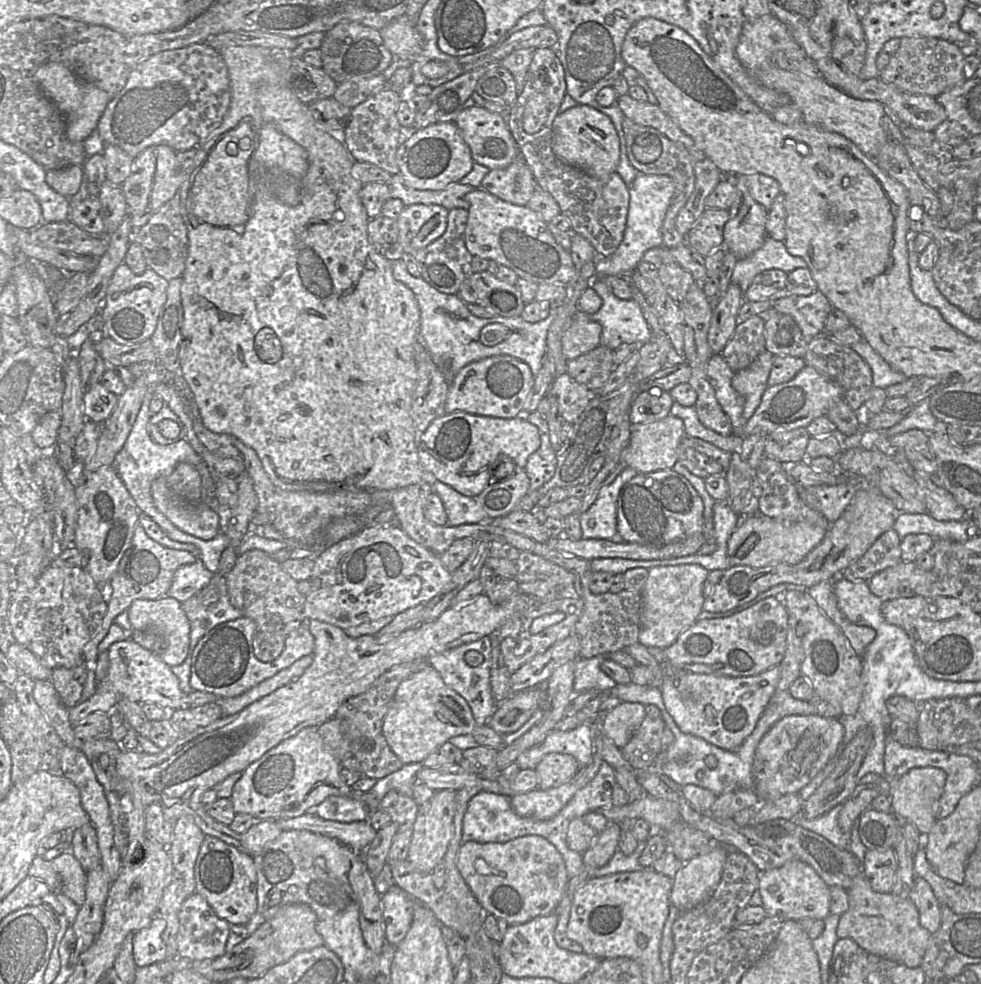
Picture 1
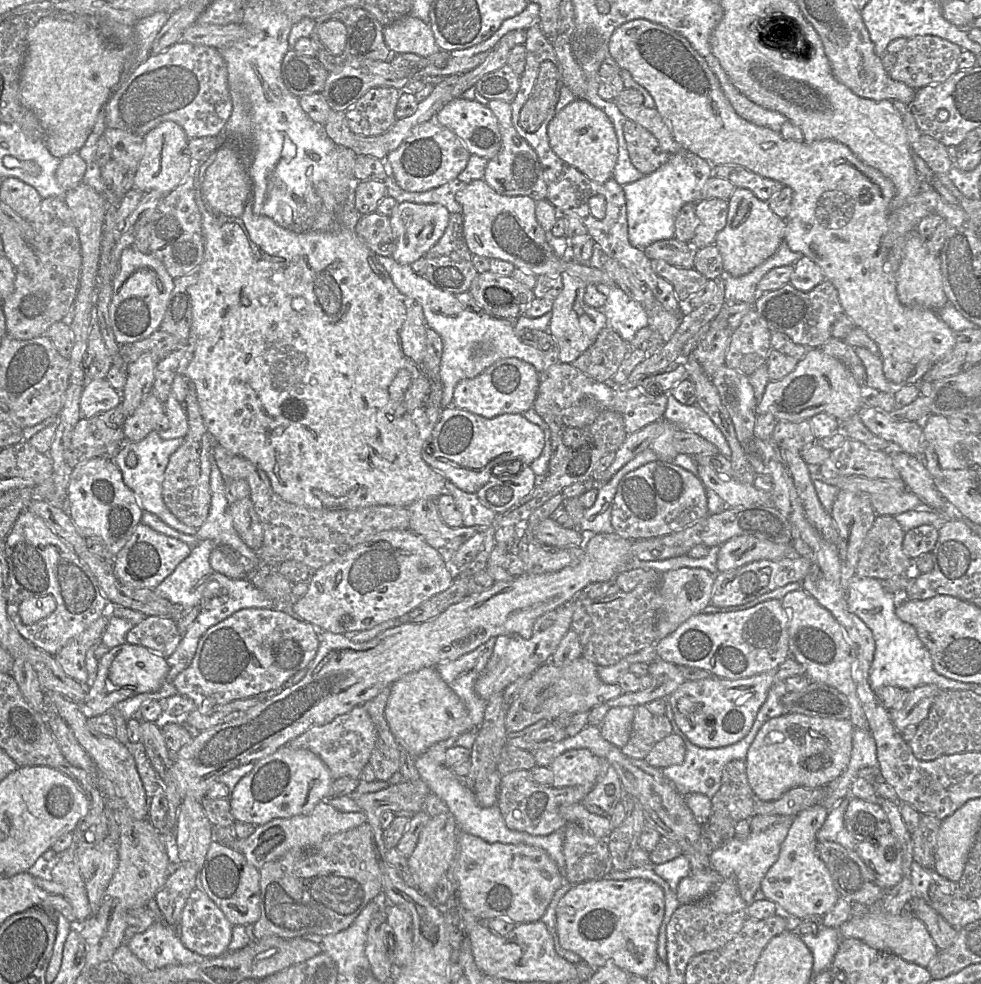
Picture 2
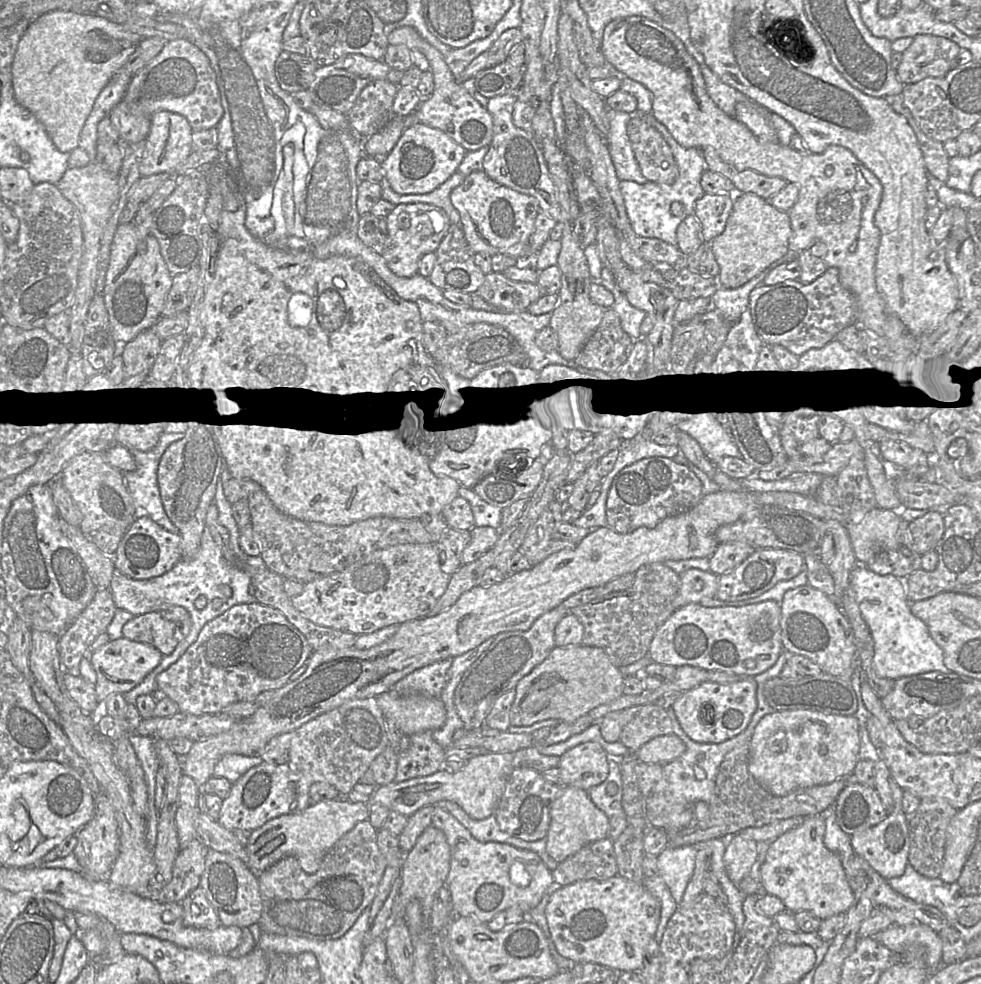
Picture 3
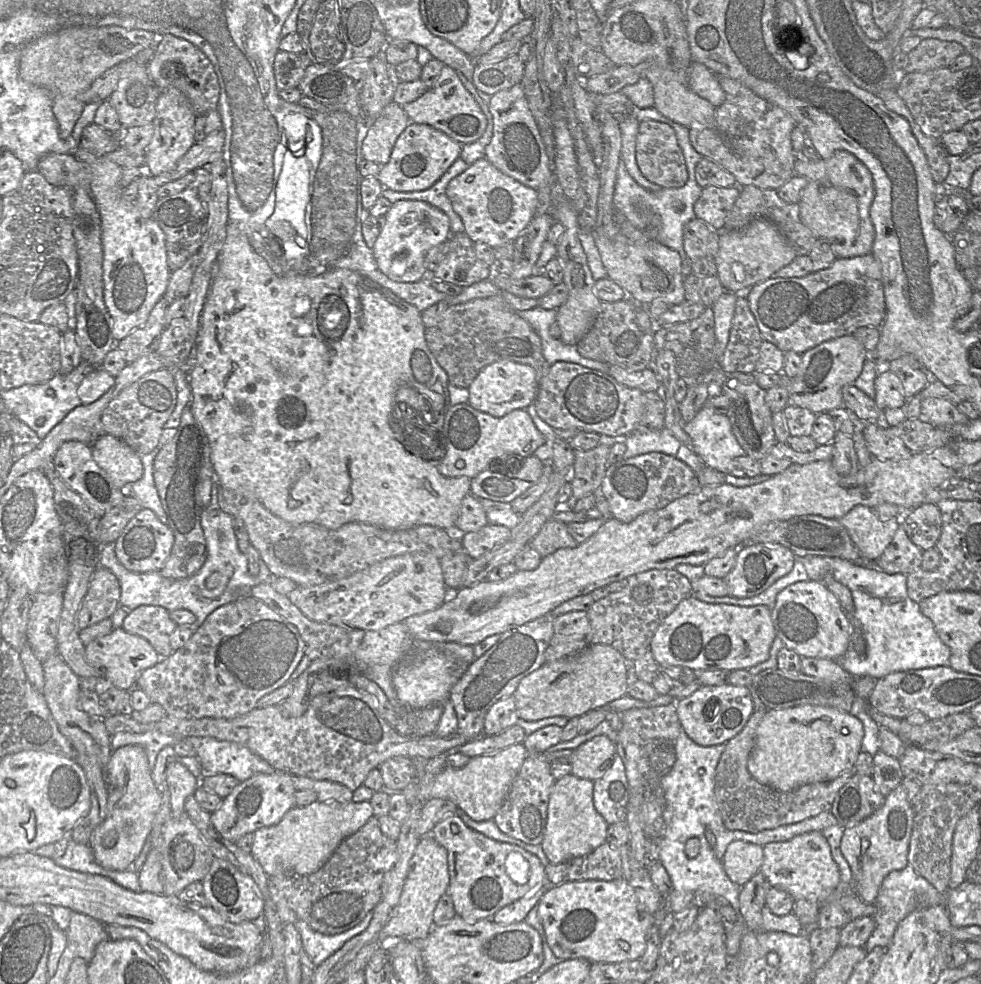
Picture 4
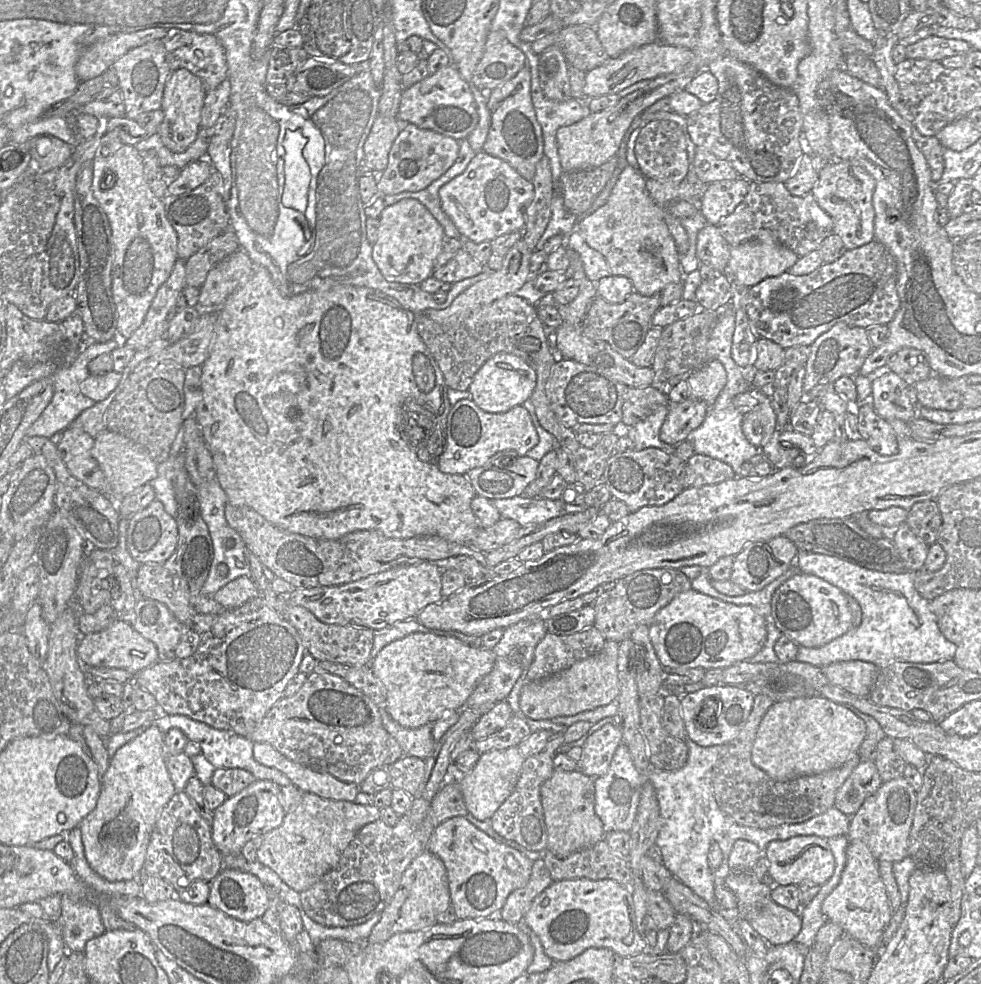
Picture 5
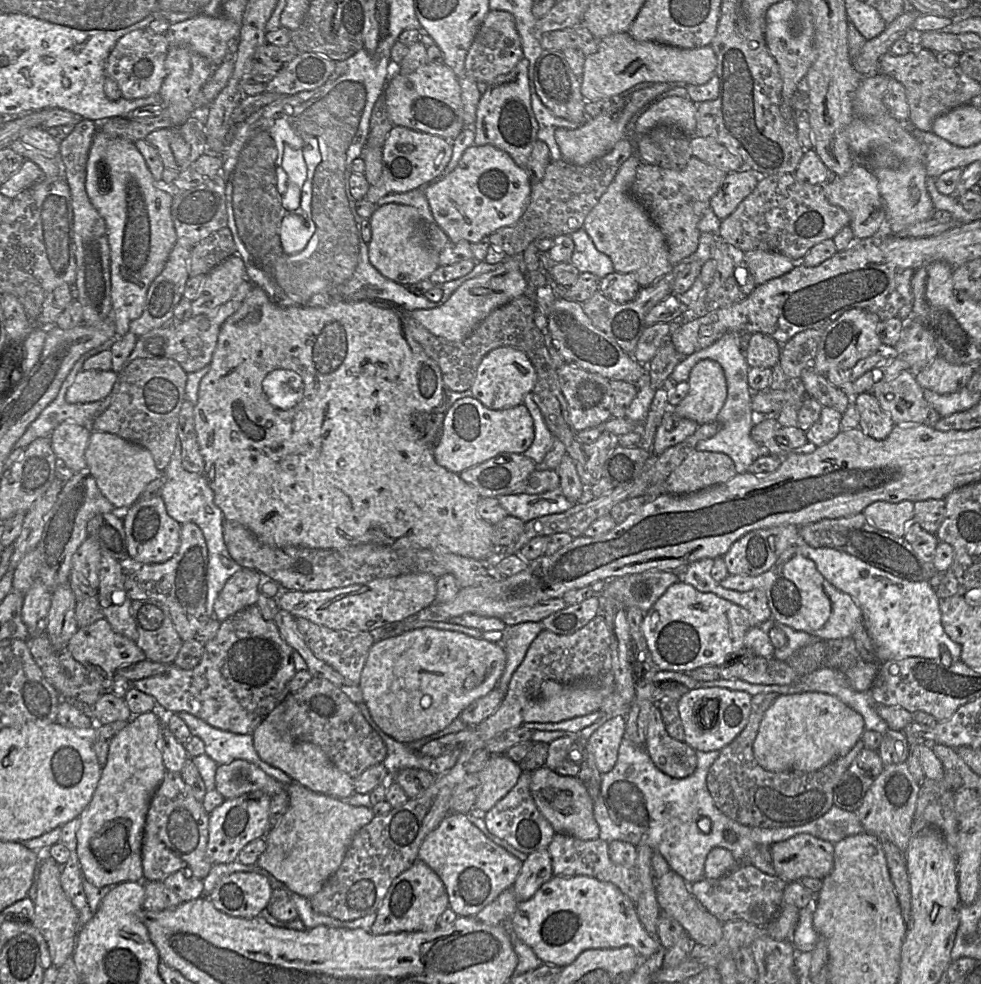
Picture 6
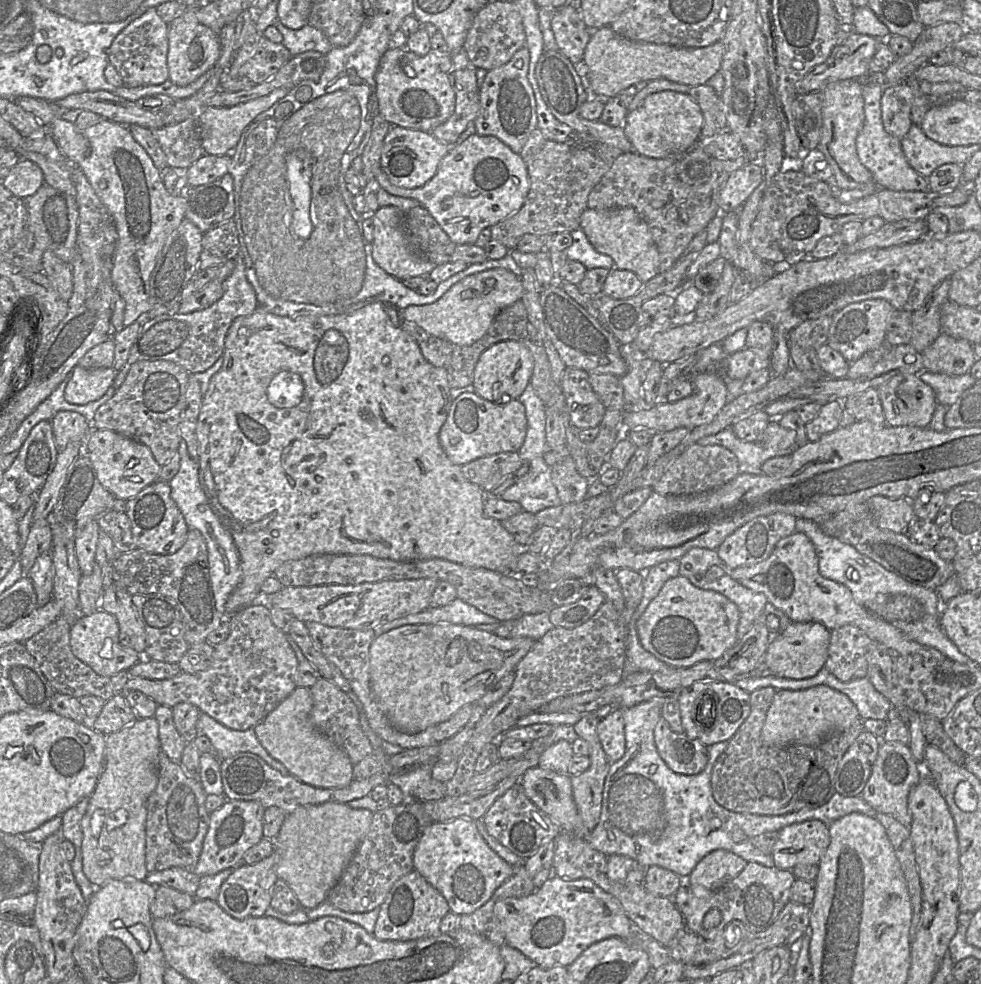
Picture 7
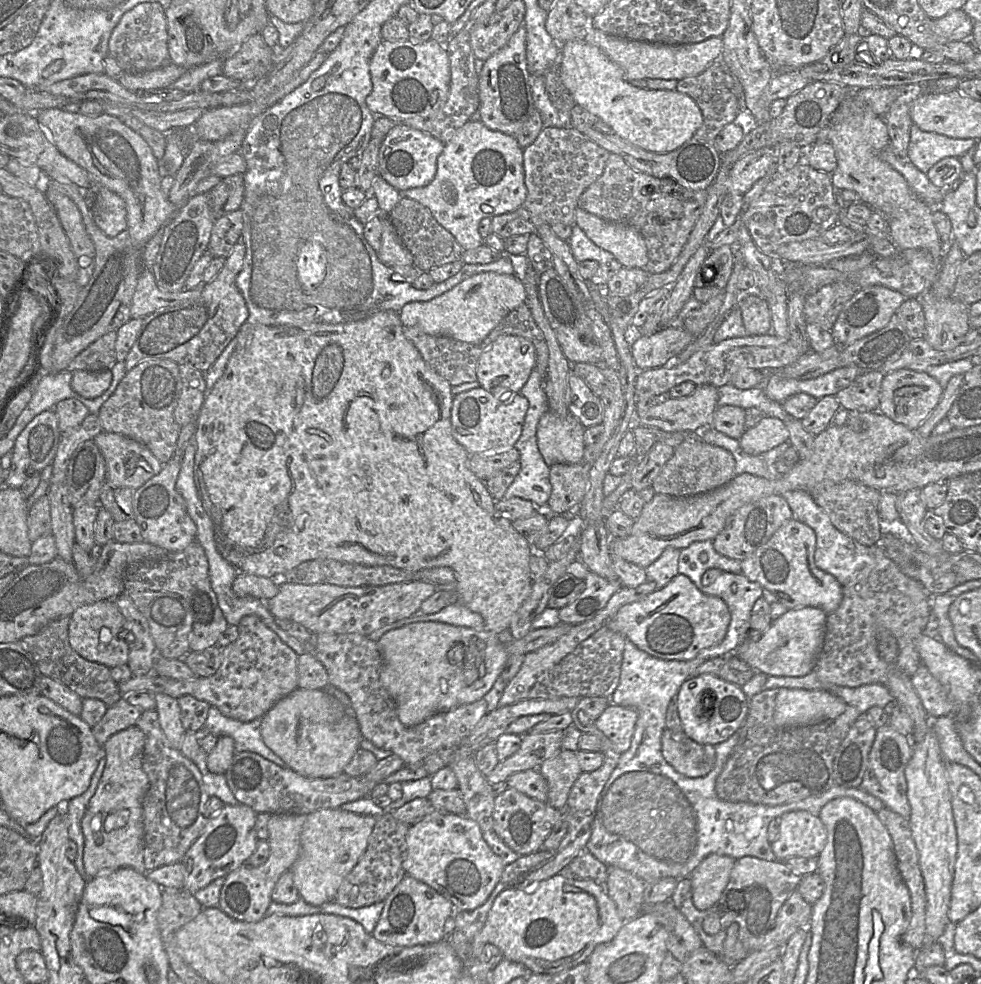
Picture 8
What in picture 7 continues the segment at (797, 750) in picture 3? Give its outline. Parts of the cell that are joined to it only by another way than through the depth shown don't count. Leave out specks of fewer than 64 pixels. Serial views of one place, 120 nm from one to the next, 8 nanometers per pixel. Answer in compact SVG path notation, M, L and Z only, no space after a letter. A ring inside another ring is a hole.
M817 685L803 690L776 691L767 711L761 738L768 746L785 747L798 744L816 746L835 732L849 728L859 712L849 697L829 686Z

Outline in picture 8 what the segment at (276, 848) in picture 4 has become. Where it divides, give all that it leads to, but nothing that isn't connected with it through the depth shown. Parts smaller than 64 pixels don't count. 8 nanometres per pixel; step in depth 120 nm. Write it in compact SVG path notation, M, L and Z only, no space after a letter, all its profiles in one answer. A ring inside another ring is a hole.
M341 808L319 809L307 814L300 835L300 855L291 867L300 898L320 907L334 901L343 879L365 852L376 818Z

